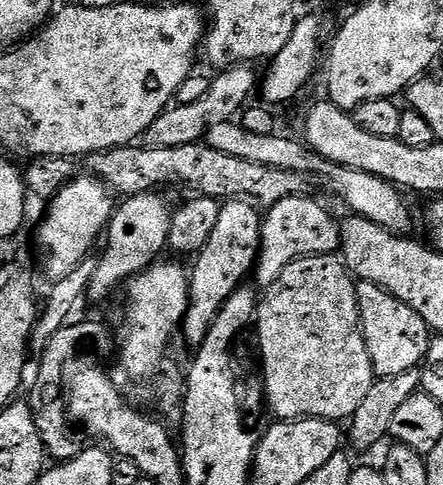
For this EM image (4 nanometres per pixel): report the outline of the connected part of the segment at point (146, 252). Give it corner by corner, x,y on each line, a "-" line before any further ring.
163,194
130,195
121,202
124,203
121,207
119,204
113,210
106,232
106,242
103,244
104,253
99,254
100,264
94,273
94,281
86,292
89,300
106,298
120,282
123,284
135,279
163,256
160,254
168,247
173,208
168,207
167,201
160,195

